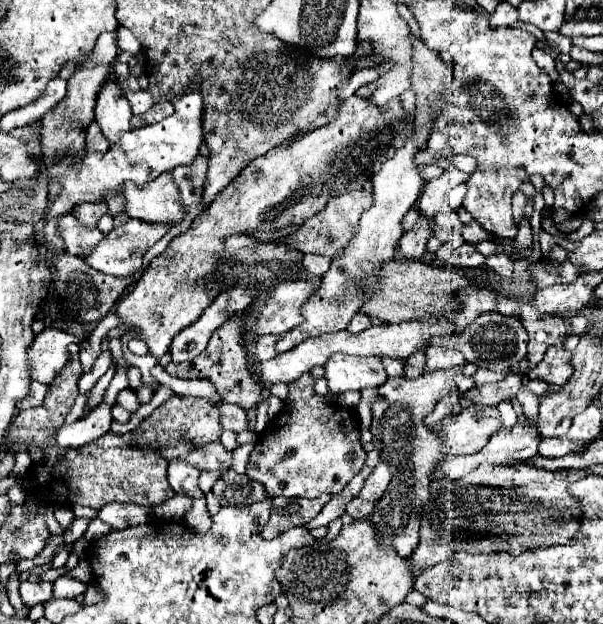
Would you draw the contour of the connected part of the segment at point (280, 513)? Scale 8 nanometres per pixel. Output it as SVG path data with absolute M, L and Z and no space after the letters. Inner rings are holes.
M321 494L315 500L285 498L285 496L273 498L273 510L271 510L271 518L263 530L263 538L271 540L271 538L287 532L289 528L305 526L309 520L313 520L321 512L321 508L327 504L329 498L331 498L329 494Z

